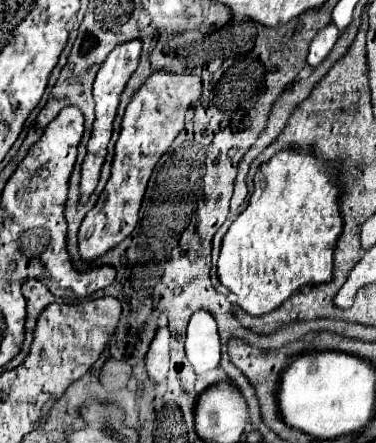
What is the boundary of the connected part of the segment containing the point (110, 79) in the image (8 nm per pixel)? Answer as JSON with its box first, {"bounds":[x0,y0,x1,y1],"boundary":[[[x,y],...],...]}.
{"bounds":[79,39,141,195],"boundary":[[[135,39],[135,41],[129,41],[129,43],[123,43],[123,45],[117,45],[109,57],[105,59],[105,63],[101,65],[97,77],[95,77],[95,83],[93,83],[93,99],[95,99],[95,123],[93,123],[93,129],[91,129],[91,139],[87,143],[87,155],[85,155],[85,161],[81,165],[81,181],[79,181],[79,193],[81,195],[91,195],[97,181],[99,181],[99,171],[101,171],[101,165],[105,161],[105,155],[107,155],[107,143],[111,139],[111,131],[113,131],[113,119],[115,119],[115,113],[117,113],[117,105],[119,105],[119,95],[127,83],[127,79],[131,77],[131,73],[137,69],[137,63],[139,63],[139,55],[141,55],[141,41]]]}

